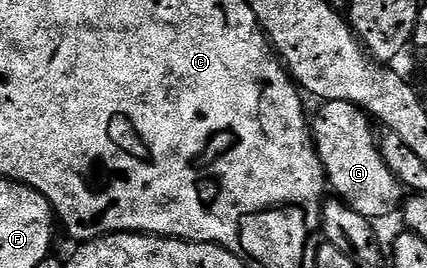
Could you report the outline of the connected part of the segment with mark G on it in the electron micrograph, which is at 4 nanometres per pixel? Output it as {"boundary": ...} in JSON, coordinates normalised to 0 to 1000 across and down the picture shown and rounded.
{"boundary":[[[763,373],[728,448],[733,541],[761,623],[761,664],[808,761],[864,821],[890,828],[899,806],[937,780],[944,761],[939,683],[906,634],[897,575],[883,541],[876,466],[867,437],[822,381]]]}

